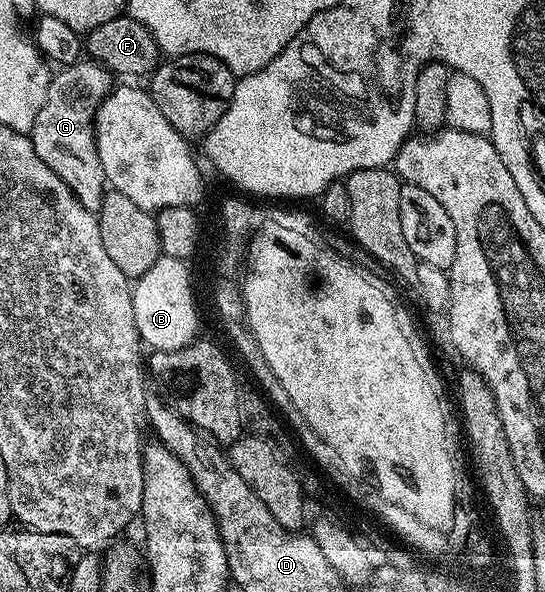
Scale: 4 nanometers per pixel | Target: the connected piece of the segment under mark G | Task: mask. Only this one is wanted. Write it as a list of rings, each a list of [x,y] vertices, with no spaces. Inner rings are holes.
[[[92,60],[70,62],[58,70],[61,71],[50,77],[43,108],[39,108],[39,116],[35,116],[31,131],[35,152],[39,152],[39,158],[47,168],[68,184],[83,208],[96,212],[101,209],[107,183],[97,151],[95,111],[111,89],[111,74],[100,62]]]

